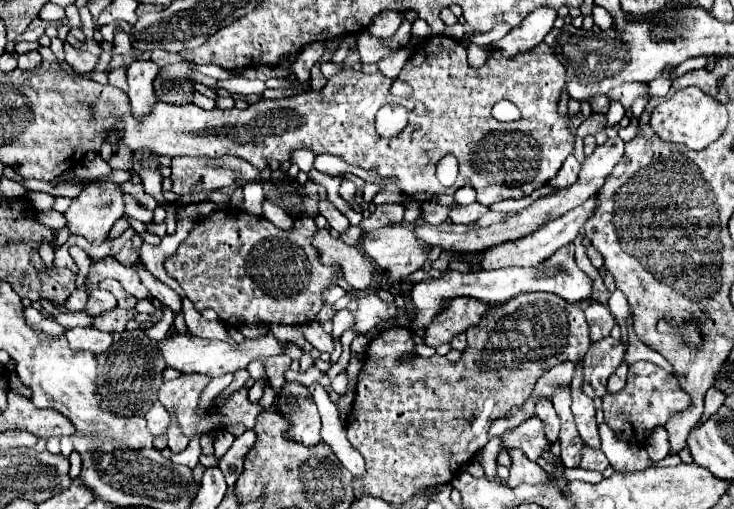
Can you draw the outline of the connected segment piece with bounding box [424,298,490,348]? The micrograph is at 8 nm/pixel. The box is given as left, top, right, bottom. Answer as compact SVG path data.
M456 298L450 300L450 306L434 316L434 320L424 328L424 344L438 348L452 340L452 336L466 332L474 326L486 312L490 310L488 304L472 298Z

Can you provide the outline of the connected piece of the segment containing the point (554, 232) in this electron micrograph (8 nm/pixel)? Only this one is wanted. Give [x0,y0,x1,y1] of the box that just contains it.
[464,196,598,270]

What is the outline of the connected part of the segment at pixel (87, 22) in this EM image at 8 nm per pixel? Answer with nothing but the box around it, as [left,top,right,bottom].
[80,8,94,40]

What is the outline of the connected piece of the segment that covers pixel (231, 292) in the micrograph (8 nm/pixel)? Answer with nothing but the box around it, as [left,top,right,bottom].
[164,208,336,326]

